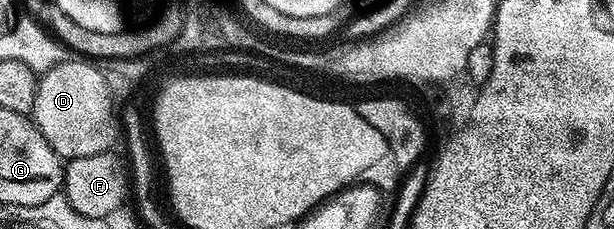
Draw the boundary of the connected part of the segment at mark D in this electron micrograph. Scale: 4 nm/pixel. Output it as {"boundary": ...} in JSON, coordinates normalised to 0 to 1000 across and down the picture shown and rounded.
{"boundary":[[[94,271],[88,293],[68,314],[54,489],[57,550],[103,703],[182,655],[189,638],[187,537],[191,555],[191,476],[187,493],[181,380],[174,367],[176,332],[166,310],[168,332],[155,297],[160,288],[147,271],[109,271]]]}

